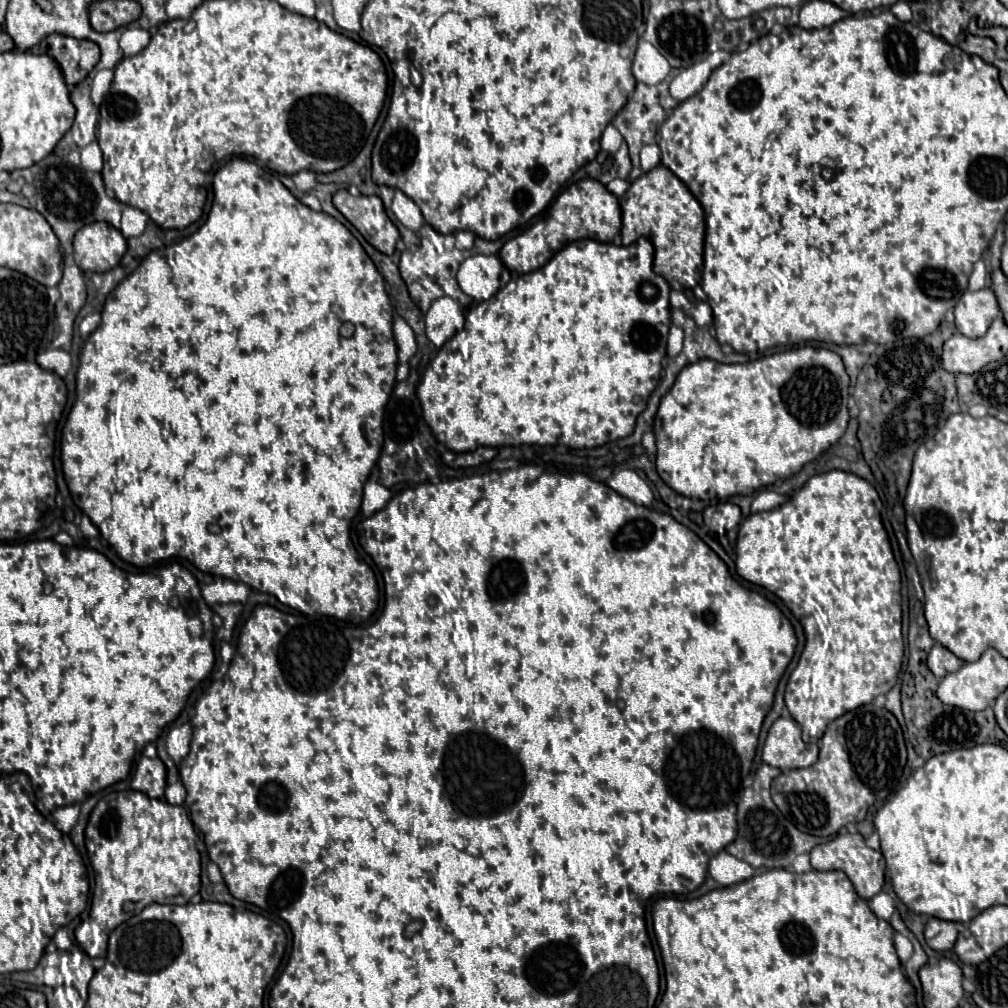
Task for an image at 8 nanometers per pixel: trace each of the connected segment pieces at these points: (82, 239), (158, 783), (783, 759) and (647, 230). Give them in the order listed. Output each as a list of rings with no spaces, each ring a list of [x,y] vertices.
[[[90,223],[74,237],[74,259],[82,271],[102,273],[118,265],[128,245],[110,223]]]
[[[140,757],[130,785],[136,791],[144,791],[150,799],[164,799],[164,787],[166,787],[164,763],[158,757],[156,759]]]
[[[778,717],[768,731],[762,759],[782,771],[810,767],[818,759],[818,747],[802,741],[802,729],[792,717]]]
[[[654,167],[638,177],[630,189],[620,197],[622,207],[622,243],[646,237],[654,245],[652,269],[662,275],[672,289],[686,291],[702,279],[702,253],[704,253],[704,209],[688,187],[666,167]]]

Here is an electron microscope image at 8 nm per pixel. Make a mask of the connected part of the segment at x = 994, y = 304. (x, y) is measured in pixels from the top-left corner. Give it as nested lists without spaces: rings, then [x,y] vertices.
[[[990,287],[980,291],[964,291],[954,307],[956,329],[972,339],[982,337],[996,317],[1000,317],[1000,307]]]

